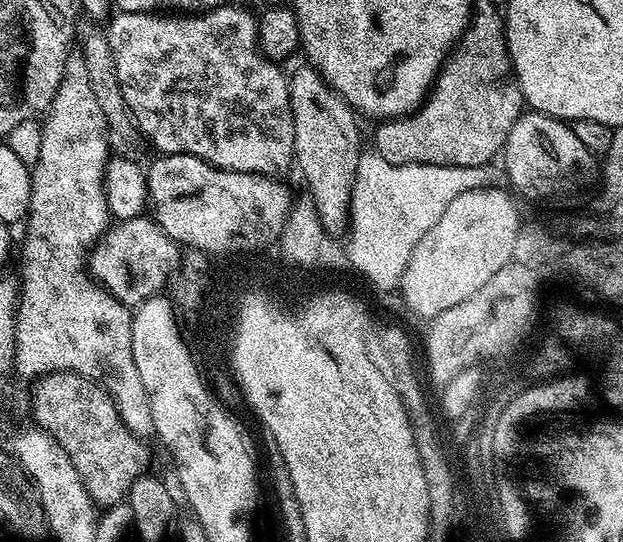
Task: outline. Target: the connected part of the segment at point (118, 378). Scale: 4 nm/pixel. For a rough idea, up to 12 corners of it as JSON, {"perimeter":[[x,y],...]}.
{"perimeter":[[83,54],[42,119],[17,376],[73,371],[155,436],[133,308],[86,270],[110,128]]}

